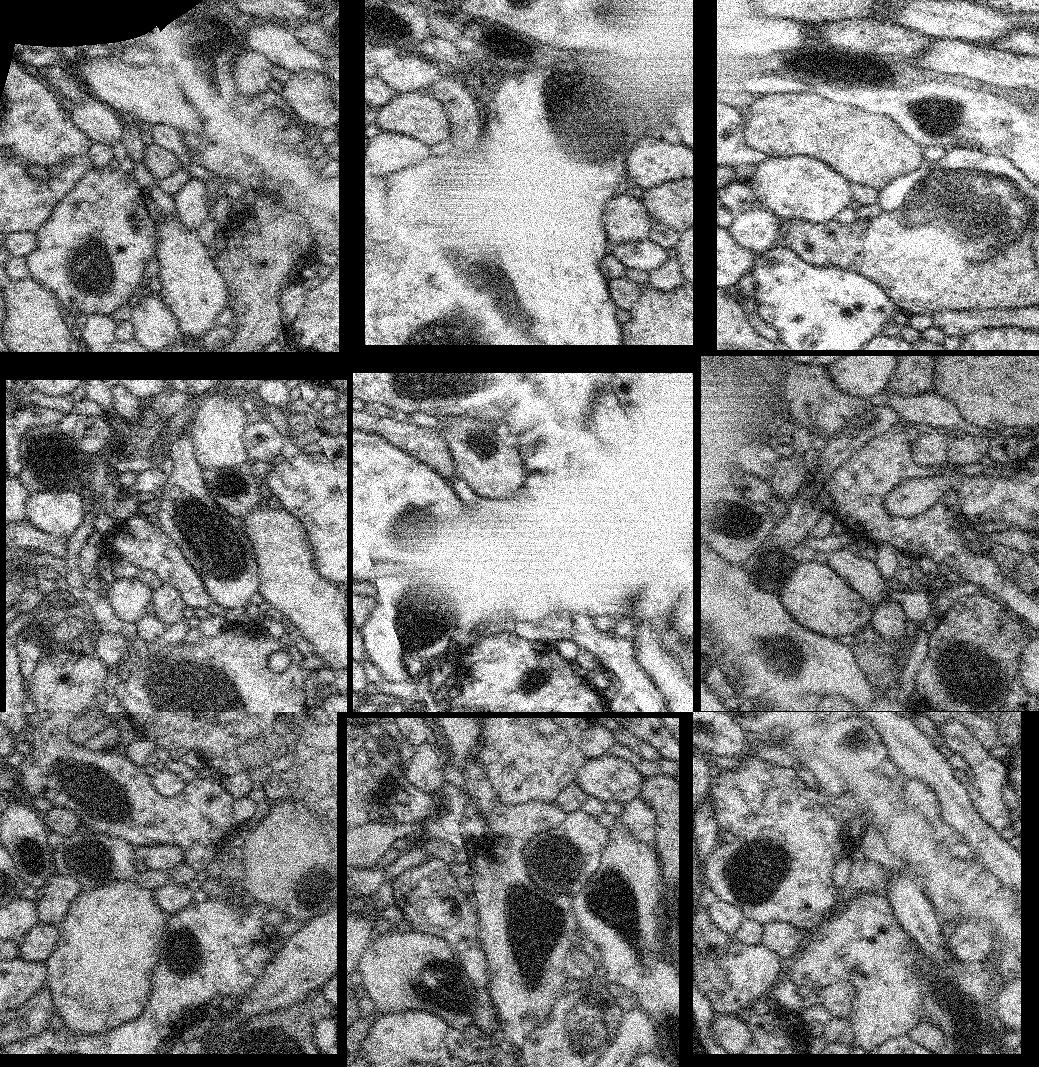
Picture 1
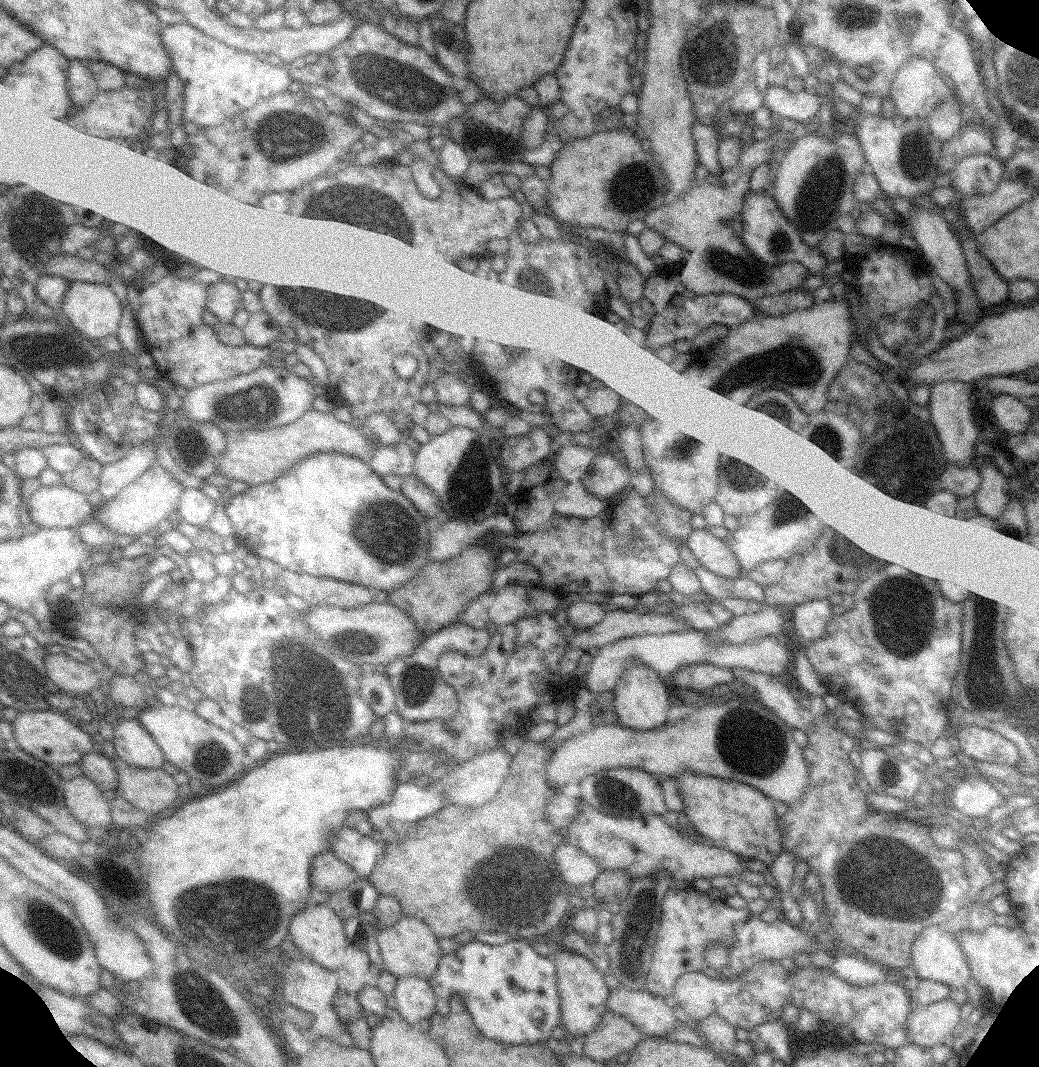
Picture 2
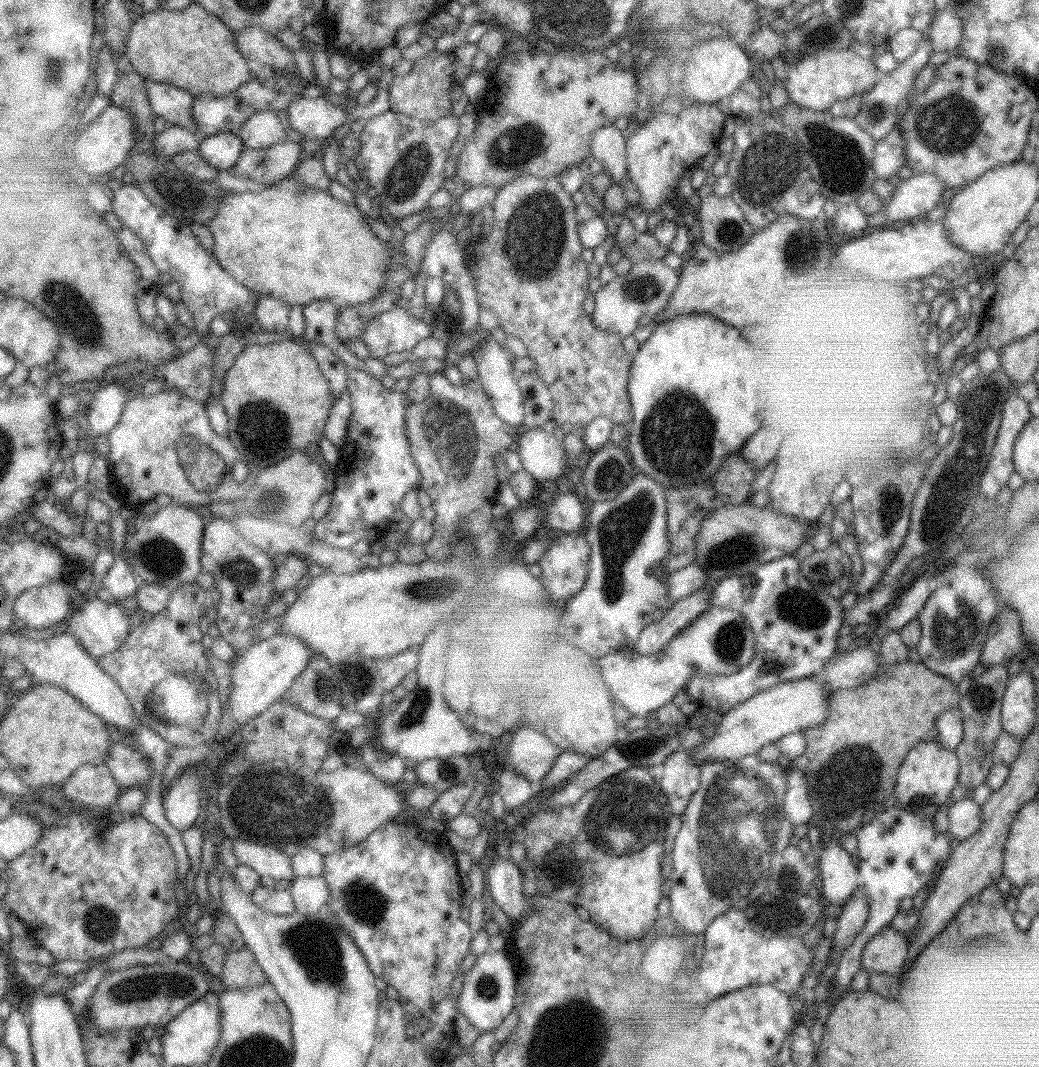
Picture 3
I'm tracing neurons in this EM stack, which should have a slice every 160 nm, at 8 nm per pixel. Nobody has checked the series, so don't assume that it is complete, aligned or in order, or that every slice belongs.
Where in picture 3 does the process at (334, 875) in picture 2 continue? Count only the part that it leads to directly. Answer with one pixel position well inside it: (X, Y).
(1003, 638)

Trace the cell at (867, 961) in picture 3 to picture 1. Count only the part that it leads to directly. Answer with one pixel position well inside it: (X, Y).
(915, 375)

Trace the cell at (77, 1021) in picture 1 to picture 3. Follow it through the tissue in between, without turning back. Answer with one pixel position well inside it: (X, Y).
(299, 244)

